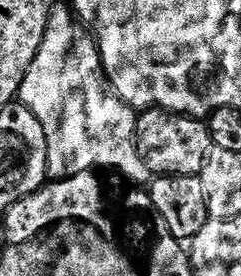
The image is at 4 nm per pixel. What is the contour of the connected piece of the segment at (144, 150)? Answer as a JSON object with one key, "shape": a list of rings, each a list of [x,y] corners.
{"shape":[[[152,108],[140,110],[135,115],[135,147],[152,175],[198,174],[203,169],[212,143],[206,121],[193,118],[190,114],[174,114],[171,110]]]}

